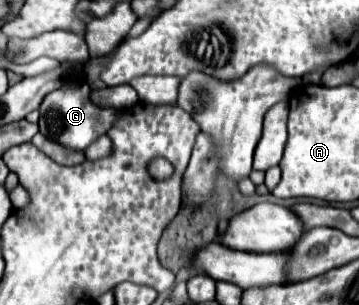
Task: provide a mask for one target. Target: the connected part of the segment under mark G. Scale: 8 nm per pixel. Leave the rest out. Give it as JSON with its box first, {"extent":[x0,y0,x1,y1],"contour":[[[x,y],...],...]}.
{"extent":[39,86,121,152],"contour":[[[65,86],[63,90],[55,90],[45,96],[39,112],[39,132],[47,136],[49,140],[69,148],[83,152],[87,146],[91,146],[99,136],[107,134],[107,130],[115,124],[115,120],[121,116],[119,110],[101,110],[89,100],[89,86]]]}

